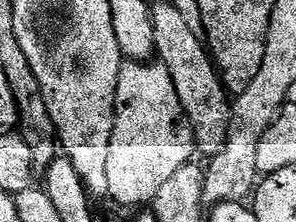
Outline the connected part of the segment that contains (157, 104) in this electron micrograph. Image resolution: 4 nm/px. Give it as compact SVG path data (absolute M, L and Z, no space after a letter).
M127 61L122 67L117 80L118 109L114 119L112 144L108 152L108 190L109 197L122 206L130 206L134 198L153 200L156 192L180 168L191 165L193 154L196 154L193 130L186 119L176 87L168 68L161 64L150 66L149 61Z

